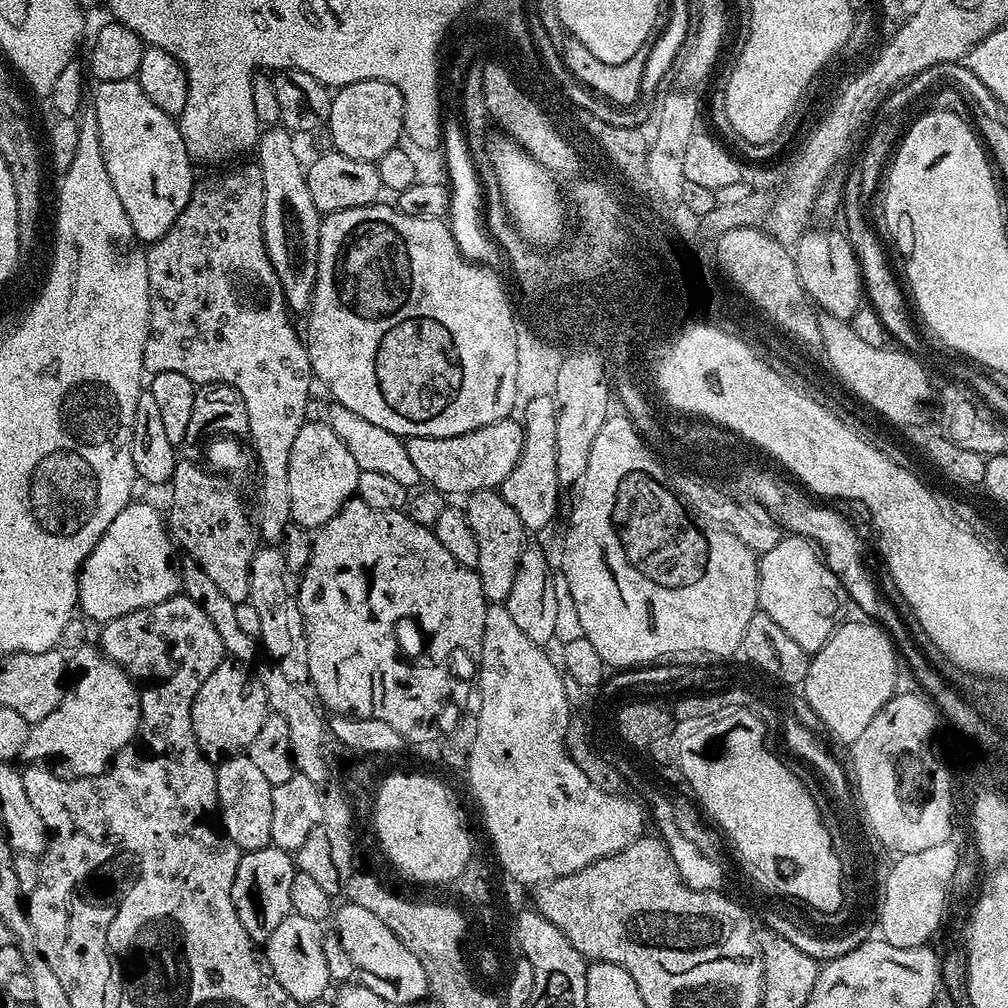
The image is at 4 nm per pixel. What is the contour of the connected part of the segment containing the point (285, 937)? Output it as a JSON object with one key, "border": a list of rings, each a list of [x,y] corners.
{"border":[[[289,914],[270,934],[267,944],[263,945],[262,955],[268,961],[274,978],[278,978],[282,990],[290,994],[302,1006],[315,1000],[323,1000],[329,995],[328,987],[333,983],[330,970],[326,970],[326,954],[322,954],[322,942],[326,932],[321,921],[302,918]]]}

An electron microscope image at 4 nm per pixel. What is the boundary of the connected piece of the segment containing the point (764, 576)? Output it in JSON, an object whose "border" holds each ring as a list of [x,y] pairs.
{"border":[[[785,535],[774,550],[759,557],[760,585],[759,611],[770,614],[802,650],[815,654],[835,634],[845,615],[844,604],[849,603],[842,582],[825,564],[815,543],[805,536]]]}

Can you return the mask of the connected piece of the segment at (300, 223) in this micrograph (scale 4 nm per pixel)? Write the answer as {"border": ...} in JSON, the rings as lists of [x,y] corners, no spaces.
{"border":[[[283,125],[265,127],[257,140],[254,156],[257,156],[258,167],[262,174],[264,187],[264,245],[274,266],[284,297],[293,313],[307,313],[312,307],[312,291],[316,285],[318,270],[318,238],[320,237],[320,221],[322,214],[314,206],[314,198],[310,198],[310,186],[306,175],[305,161],[300,161],[294,146],[295,137]]]}

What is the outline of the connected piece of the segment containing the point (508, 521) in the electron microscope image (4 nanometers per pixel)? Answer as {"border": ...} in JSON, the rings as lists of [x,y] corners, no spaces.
{"border":[[[496,490],[471,493],[466,500],[466,511],[470,528],[474,530],[474,542],[478,542],[478,566],[475,571],[480,574],[484,597],[491,603],[504,604],[510,594],[510,588],[514,586],[514,574],[518,570],[520,555],[526,547],[524,523],[518,518],[518,514],[514,514],[514,506],[510,506],[510,502],[506,502],[506,498],[502,498]]]}

